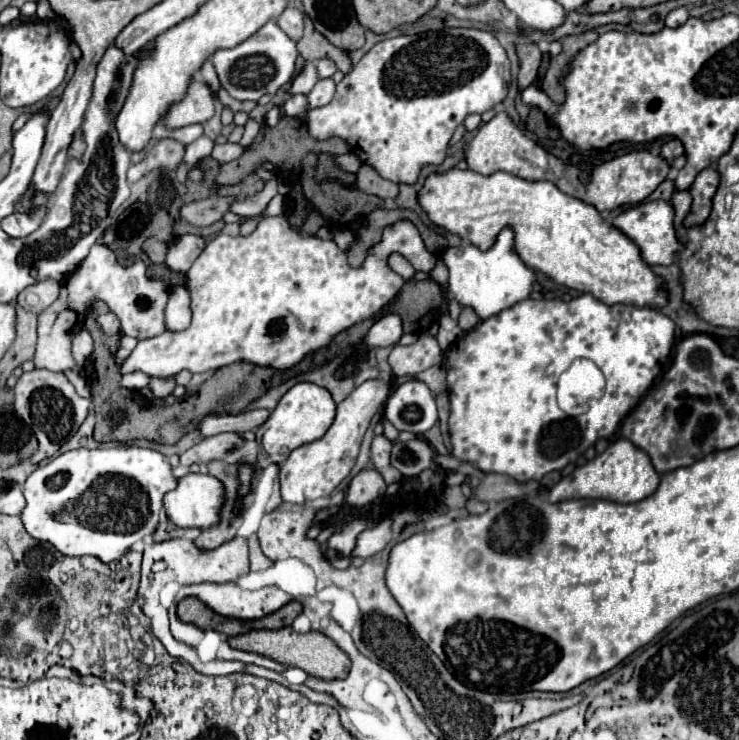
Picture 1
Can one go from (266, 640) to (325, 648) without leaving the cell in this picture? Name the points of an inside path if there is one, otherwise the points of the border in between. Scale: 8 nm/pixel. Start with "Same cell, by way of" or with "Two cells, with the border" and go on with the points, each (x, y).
Same cell, by way of (294, 641)

